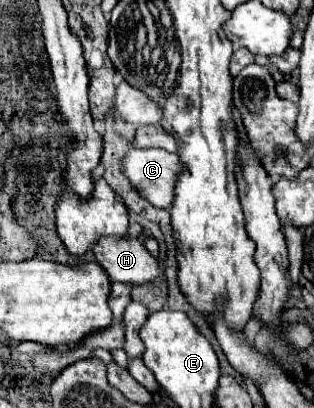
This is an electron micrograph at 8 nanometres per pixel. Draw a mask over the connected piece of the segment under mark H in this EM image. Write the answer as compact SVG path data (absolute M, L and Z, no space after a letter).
M101 237L93 247L97 263L109 273L111 281L141 285L159 275L155 257L137 239Z

